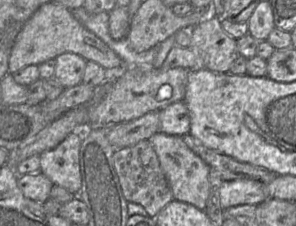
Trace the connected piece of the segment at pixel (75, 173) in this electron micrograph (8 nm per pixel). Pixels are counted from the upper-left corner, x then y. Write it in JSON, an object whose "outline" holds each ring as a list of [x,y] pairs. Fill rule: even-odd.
{"outline":[[[82,133],[69,134],[55,148],[41,153],[40,172],[58,185],[77,196],[81,189],[80,148]]]}

